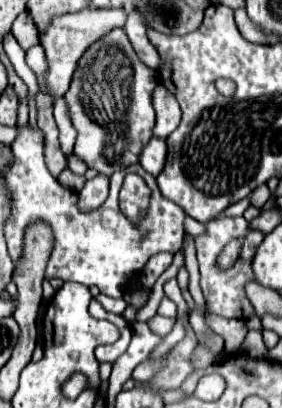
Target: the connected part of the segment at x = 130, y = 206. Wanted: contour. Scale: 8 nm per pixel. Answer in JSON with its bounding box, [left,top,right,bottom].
[120,174,150,218]

